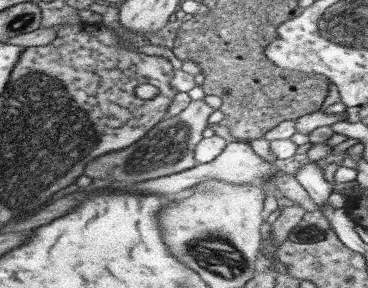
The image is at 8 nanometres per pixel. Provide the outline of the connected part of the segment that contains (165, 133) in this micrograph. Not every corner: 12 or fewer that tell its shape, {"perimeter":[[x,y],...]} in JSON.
{"perimeter":[[189,100],[133,145],[93,160],[98,182],[187,171],[212,107]]}

